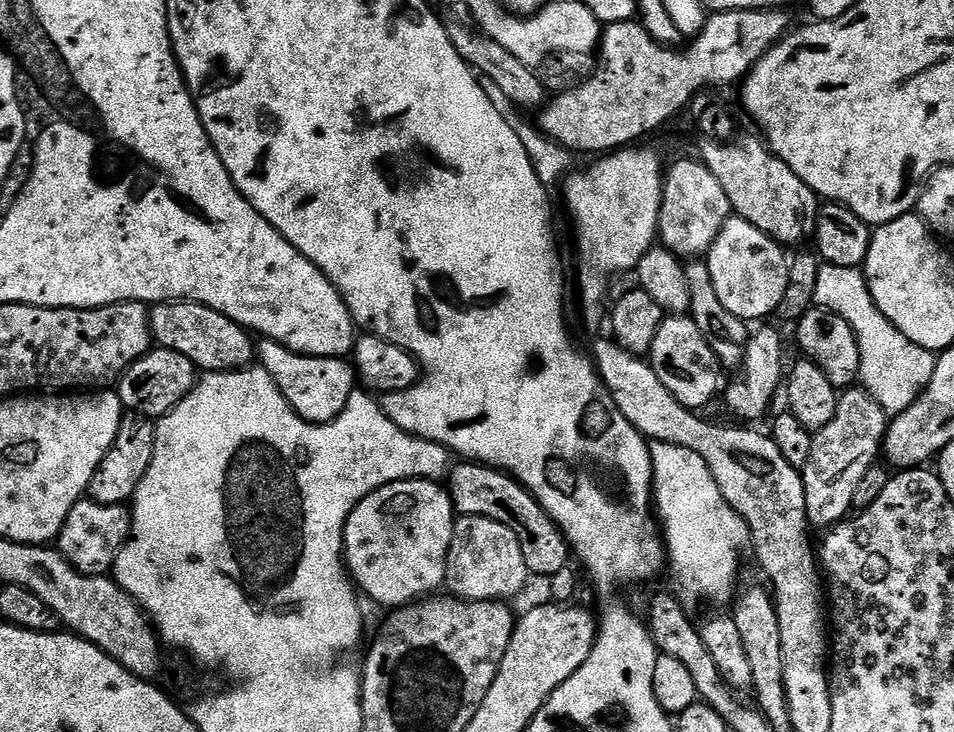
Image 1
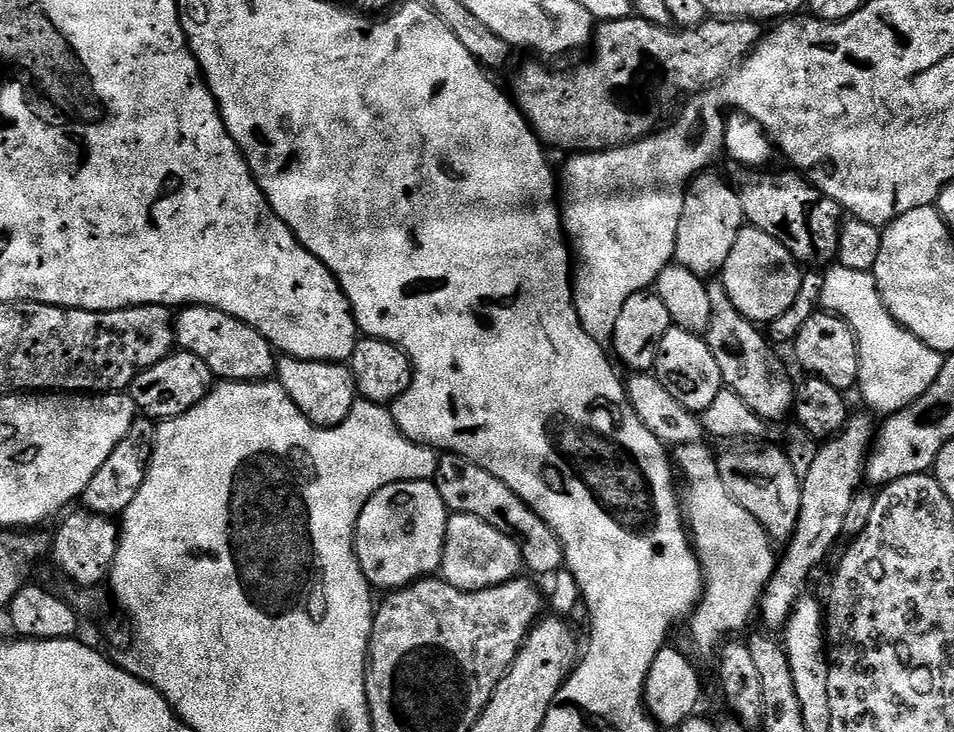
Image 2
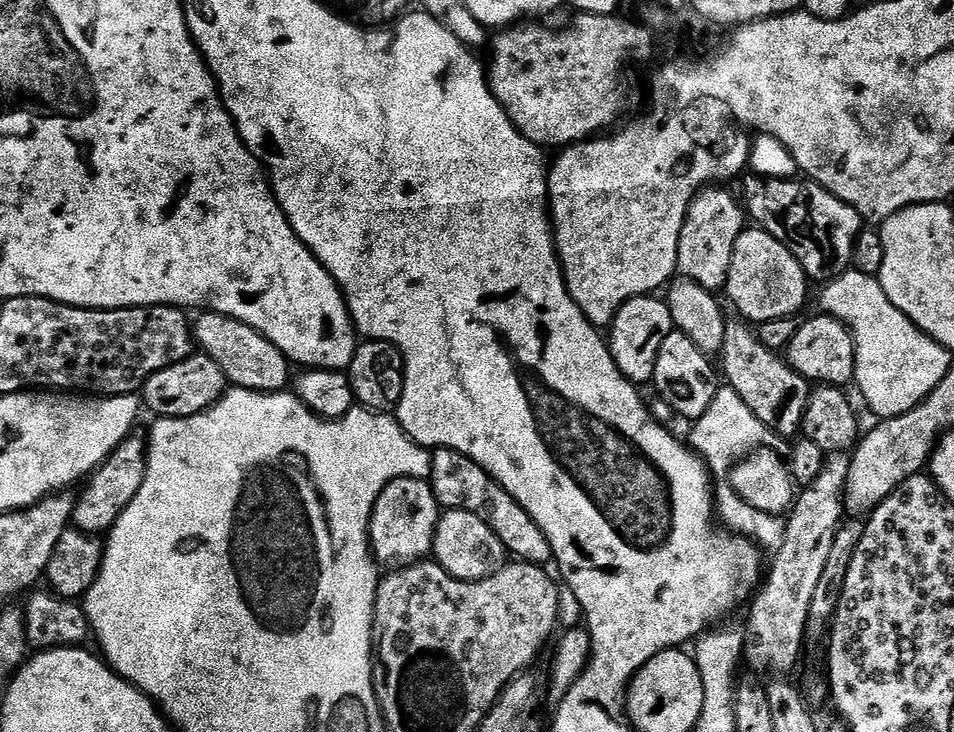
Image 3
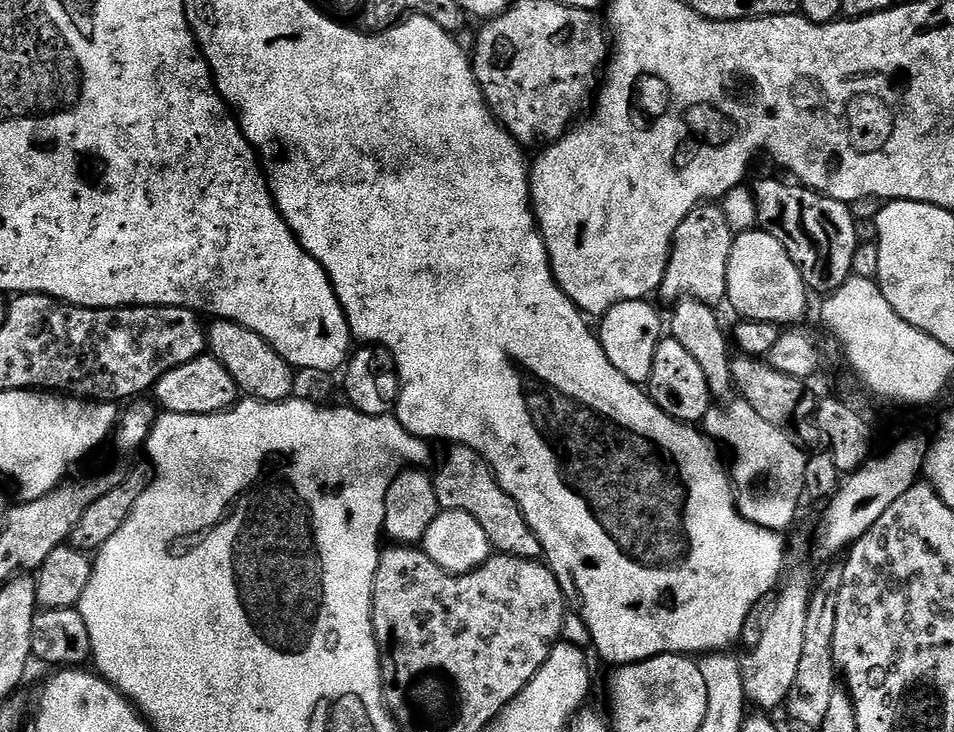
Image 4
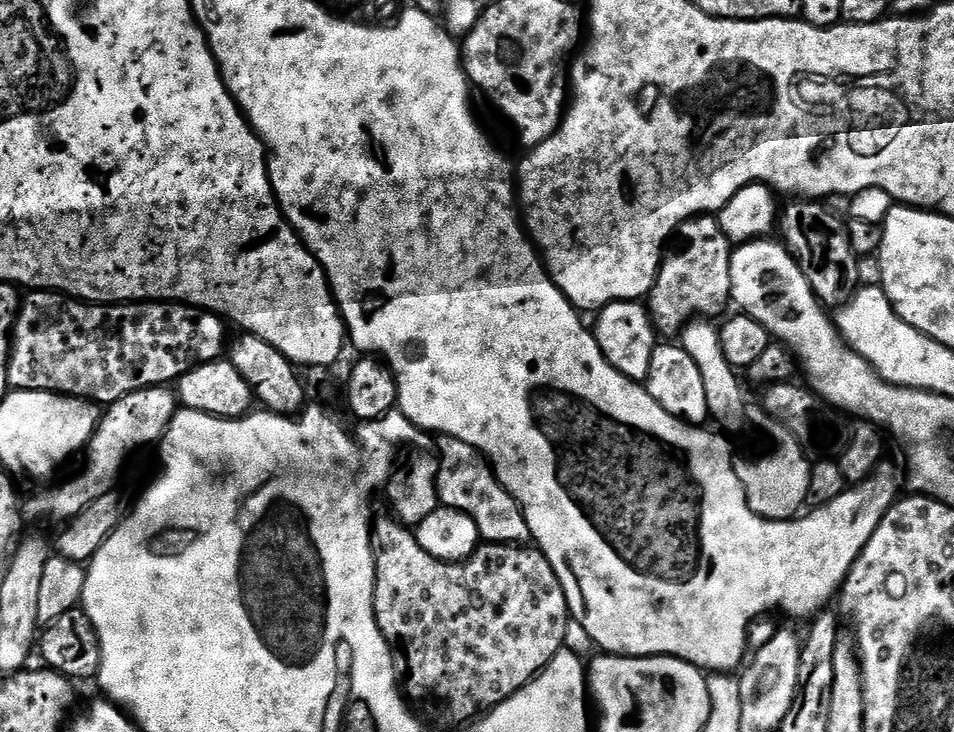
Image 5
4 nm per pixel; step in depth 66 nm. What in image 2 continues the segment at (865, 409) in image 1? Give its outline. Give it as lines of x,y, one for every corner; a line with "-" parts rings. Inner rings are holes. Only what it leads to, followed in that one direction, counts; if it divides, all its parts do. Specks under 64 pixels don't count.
849,415
844,429
820,444
818,458
814,458
810,474
802,478
800,513
796,529
786,541
785,548
788,549
785,550
784,556
782,552
779,557
776,573
764,587
764,595
760,597
758,605
758,616
764,619
765,629
783,629
797,600
807,589
804,587
808,584
808,575
811,574
812,568
818,567
827,558
828,551
844,536
842,522
846,522
846,510
850,510
850,502
861,487
870,445
874,439
874,424
872,428
871,420
873,417
868,416

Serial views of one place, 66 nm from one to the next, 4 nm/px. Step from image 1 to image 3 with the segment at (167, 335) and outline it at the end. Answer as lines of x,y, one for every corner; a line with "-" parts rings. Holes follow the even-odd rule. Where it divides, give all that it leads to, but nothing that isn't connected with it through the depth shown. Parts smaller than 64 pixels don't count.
201,311
197,316
200,317
194,320
195,347
218,362
218,370
222,370
229,385
251,392
283,392
289,387
294,372
291,372
290,361
278,346
274,346
274,342
246,326
246,322
238,322
226,314

